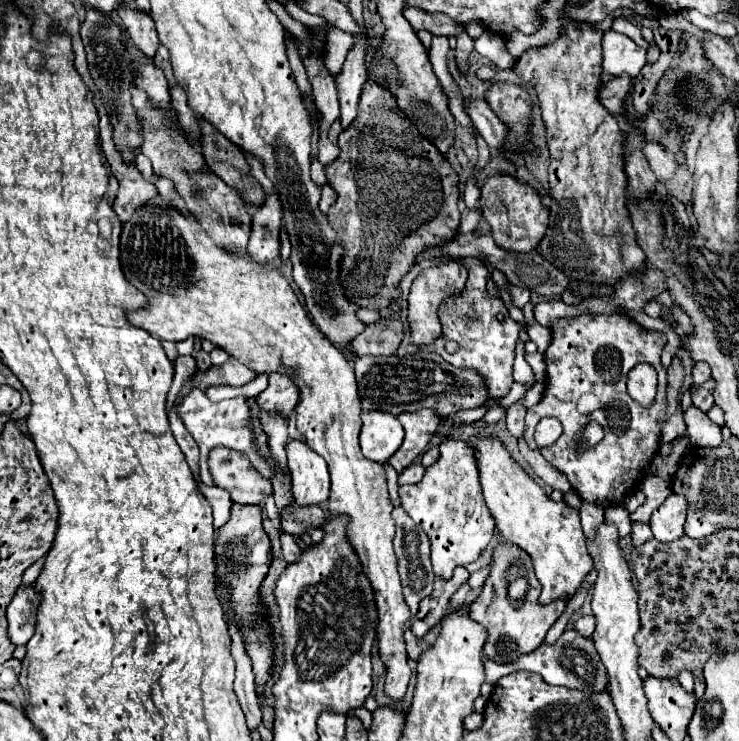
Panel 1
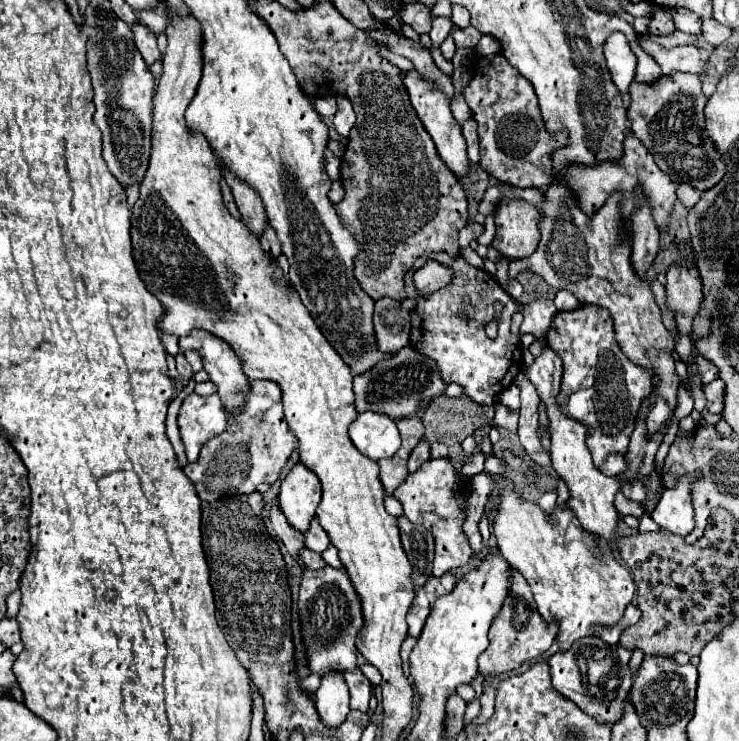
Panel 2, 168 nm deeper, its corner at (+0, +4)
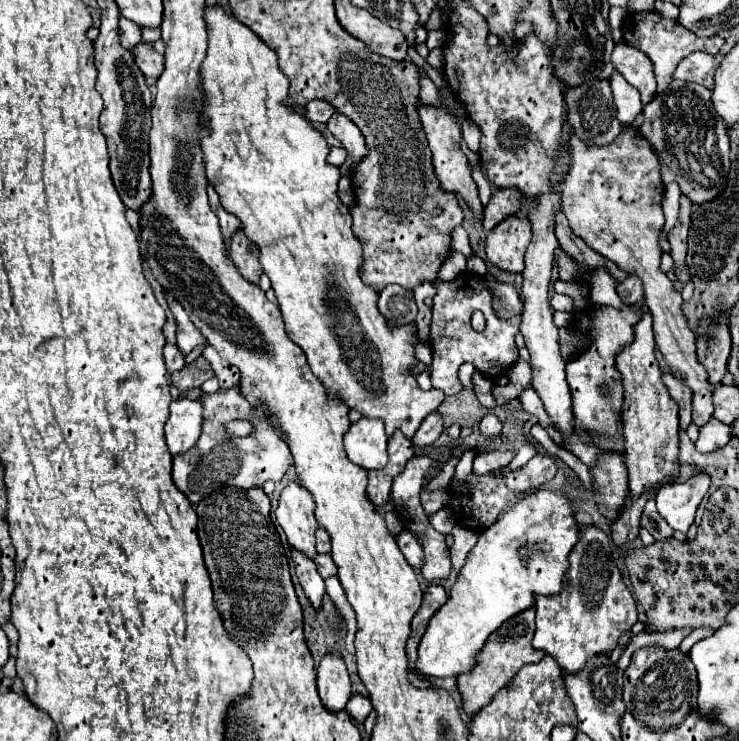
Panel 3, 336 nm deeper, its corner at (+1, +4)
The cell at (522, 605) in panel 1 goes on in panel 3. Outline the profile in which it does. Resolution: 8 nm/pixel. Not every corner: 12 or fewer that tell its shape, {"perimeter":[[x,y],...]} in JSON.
{"perimeter":[[534,608],[506,620],[456,678],[468,716],[508,688],[532,648]]}

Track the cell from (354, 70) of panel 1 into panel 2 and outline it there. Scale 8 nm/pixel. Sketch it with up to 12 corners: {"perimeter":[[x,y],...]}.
{"perimeter":[[337,94],[333,124],[339,136],[347,138],[355,112],[347,96]]}

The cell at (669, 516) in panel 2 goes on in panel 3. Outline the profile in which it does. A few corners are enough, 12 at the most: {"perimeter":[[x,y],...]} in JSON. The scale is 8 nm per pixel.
{"perimeter":[[698,472],[656,492],[660,516],[688,532],[710,480]]}

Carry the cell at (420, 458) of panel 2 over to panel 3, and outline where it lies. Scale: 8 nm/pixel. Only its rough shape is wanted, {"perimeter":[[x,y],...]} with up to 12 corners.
{"perimeter":[[438,410],[422,420],[412,442],[420,448],[442,434],[442,416]]}

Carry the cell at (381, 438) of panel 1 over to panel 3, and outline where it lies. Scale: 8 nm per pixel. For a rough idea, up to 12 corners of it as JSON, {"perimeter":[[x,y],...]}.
{"perimeter":[[360,418],[344,436],[364,470],[388,462],[384,422]]}

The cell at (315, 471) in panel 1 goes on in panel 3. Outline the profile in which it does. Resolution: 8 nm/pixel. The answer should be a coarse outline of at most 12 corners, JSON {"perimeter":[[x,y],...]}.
{"perimeter":[[290,482],[276,518],[288,544],[314,558],[312,494]]}

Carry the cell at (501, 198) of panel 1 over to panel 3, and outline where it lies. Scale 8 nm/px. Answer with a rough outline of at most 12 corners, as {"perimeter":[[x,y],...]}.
{"perimeter":[[510,216],[486,236],[488,260],[524,270],[532,226]]}

